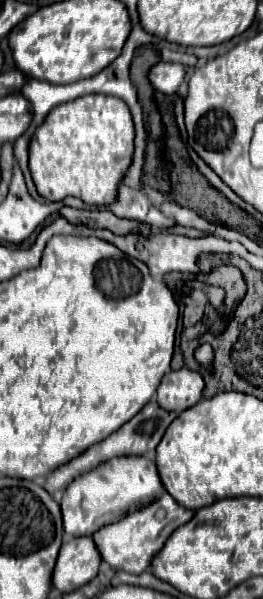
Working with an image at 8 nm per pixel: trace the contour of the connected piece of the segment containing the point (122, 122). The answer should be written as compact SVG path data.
M80 96L72 104L60 104L36 128L28 144L28 168L38 194L46 200L62 200L66 196L80 198L86 204L106 206L116 200L118 184L130 164L134 150L134 126L128 106L116 96Z

